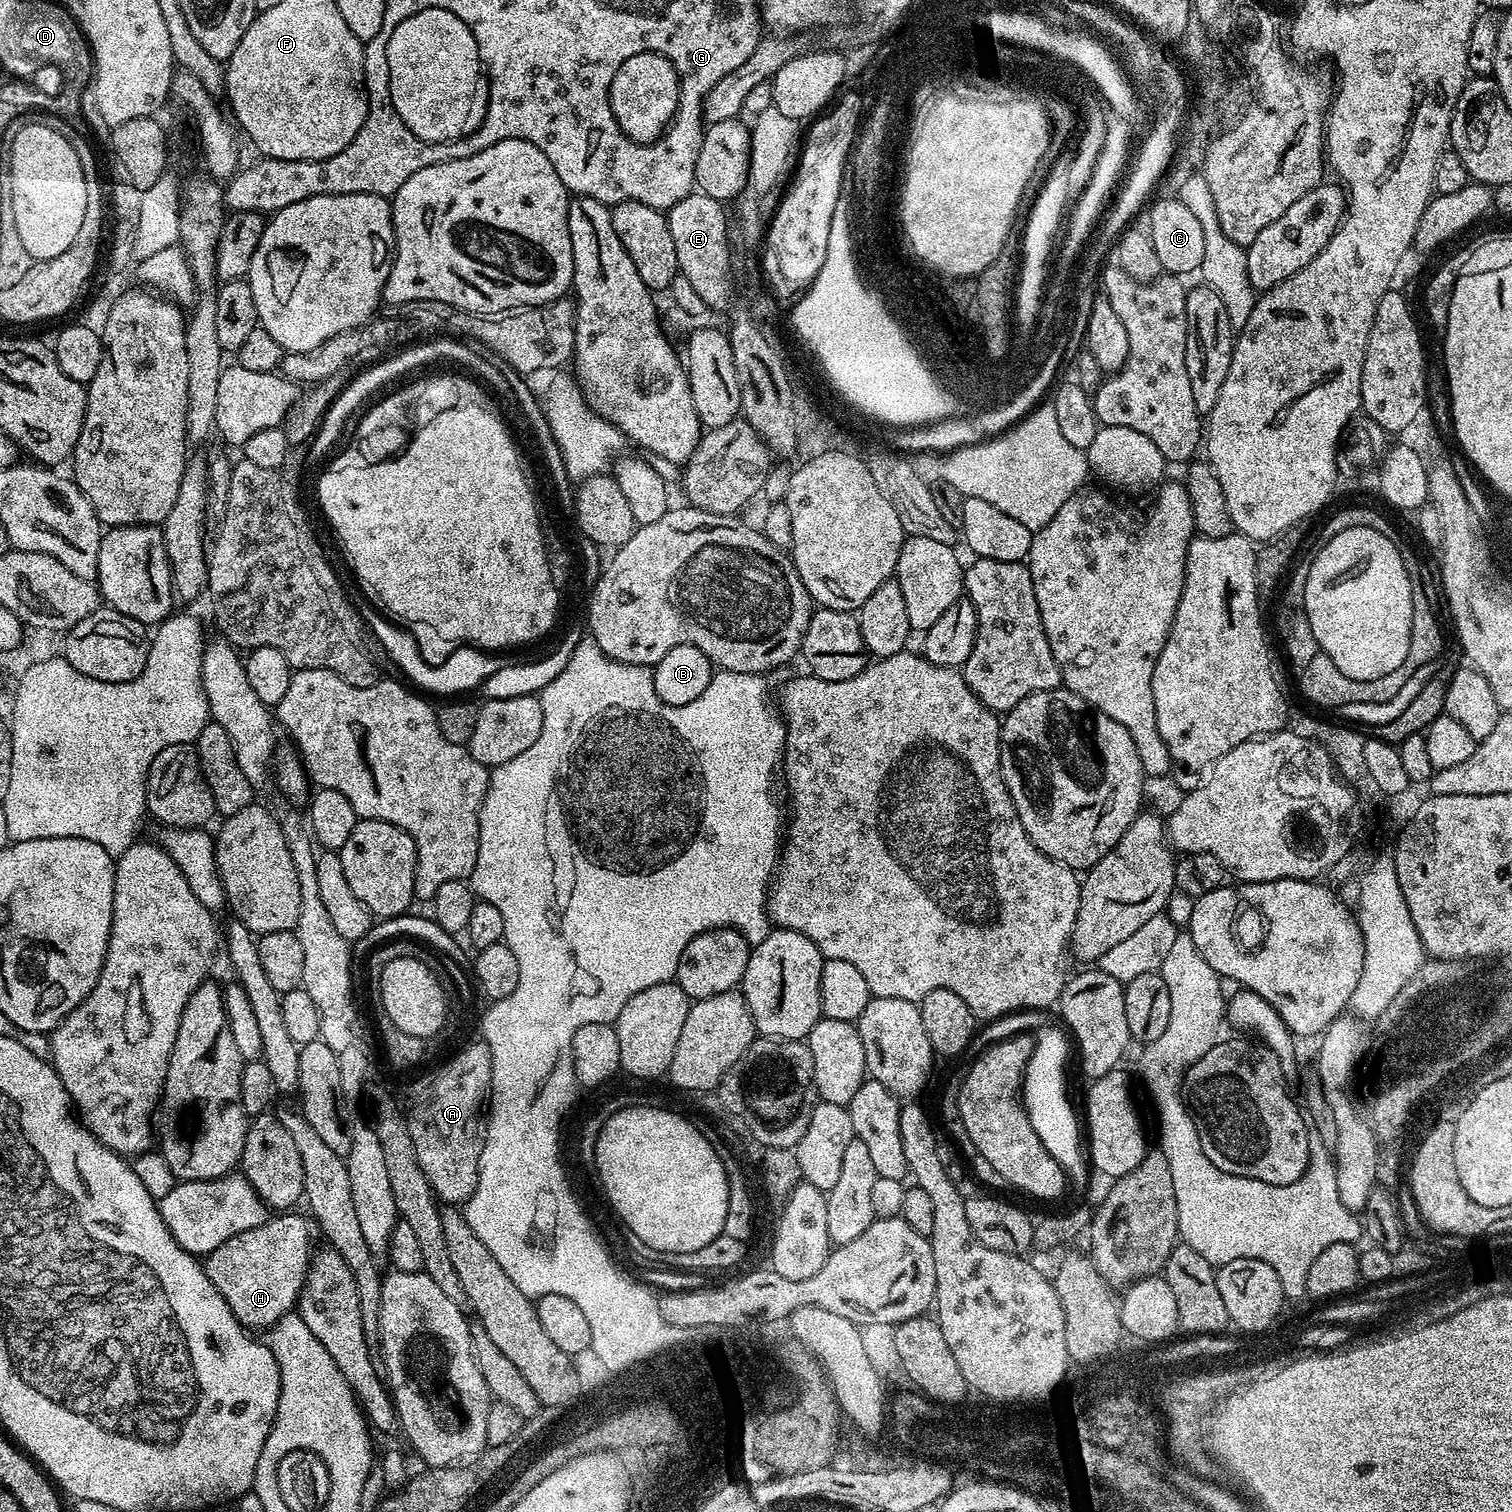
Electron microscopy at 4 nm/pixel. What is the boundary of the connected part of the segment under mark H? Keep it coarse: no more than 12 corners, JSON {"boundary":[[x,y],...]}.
{"boundary":[[273,1215],[222,1242],[204,1273],[245,1329],[297,1303],[307,1215]]}

